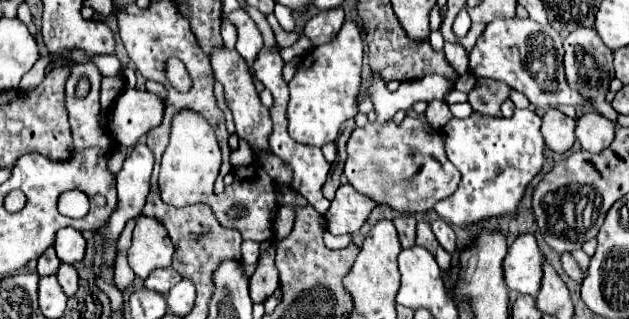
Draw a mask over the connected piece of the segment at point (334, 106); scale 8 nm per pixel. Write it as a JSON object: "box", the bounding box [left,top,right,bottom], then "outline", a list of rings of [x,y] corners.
{"box":[289,22,363,146],"outline":[[[345,22],[339,36],[327,44],[321,44],[301,58],[293,80],[289,82],[289,136],[301,144],[323,146],[327,142],[335,142],[339,136],[339,128],[345,120],[357,116],[359,92],[361,92],[361,60],[363,60],[363,40],[357,22]]]}

